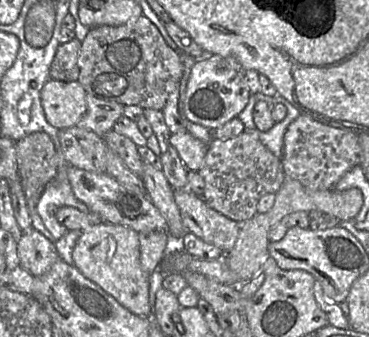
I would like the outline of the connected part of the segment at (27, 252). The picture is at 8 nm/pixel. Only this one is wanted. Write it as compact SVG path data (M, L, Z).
M31 228L29 232L22 232L18 242L19 265L33 276L41 276L46 273L59 258L55 244L48 240L39 231Z

